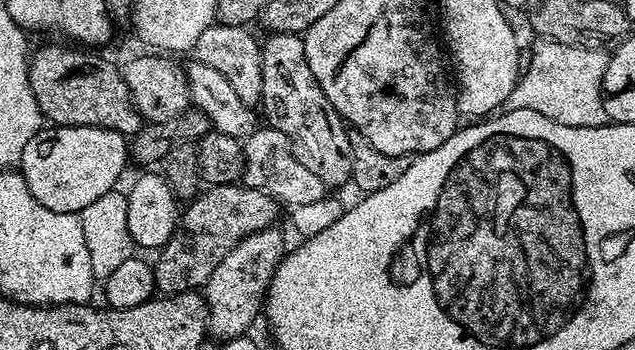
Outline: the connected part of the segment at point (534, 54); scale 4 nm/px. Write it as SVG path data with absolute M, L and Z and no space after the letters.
M545 39L538 43L538 46L533 46L528 67L519 76L512 95L508 95L505 108L536 111L568 127L600 127L607 124L602 102L607 50L565 46L564 43Z

